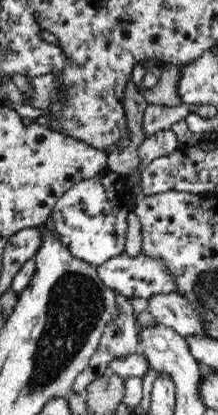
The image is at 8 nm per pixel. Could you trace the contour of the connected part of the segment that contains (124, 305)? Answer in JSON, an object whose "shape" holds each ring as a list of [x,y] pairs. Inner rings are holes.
{"shape":[[[118,292],[117,299],[119,299],[119,310],[121,310],[119,319],[105,327],[103,338],[95,353],[90,357],[89,365],[74,379],[72,390],[84,399],[87,397],[87,385],[99,374],[110,373],[108,369],[110,359],[140,352],[139,338],[135,332],[135,320],[133,319],[134,309],[129,298]]]}

